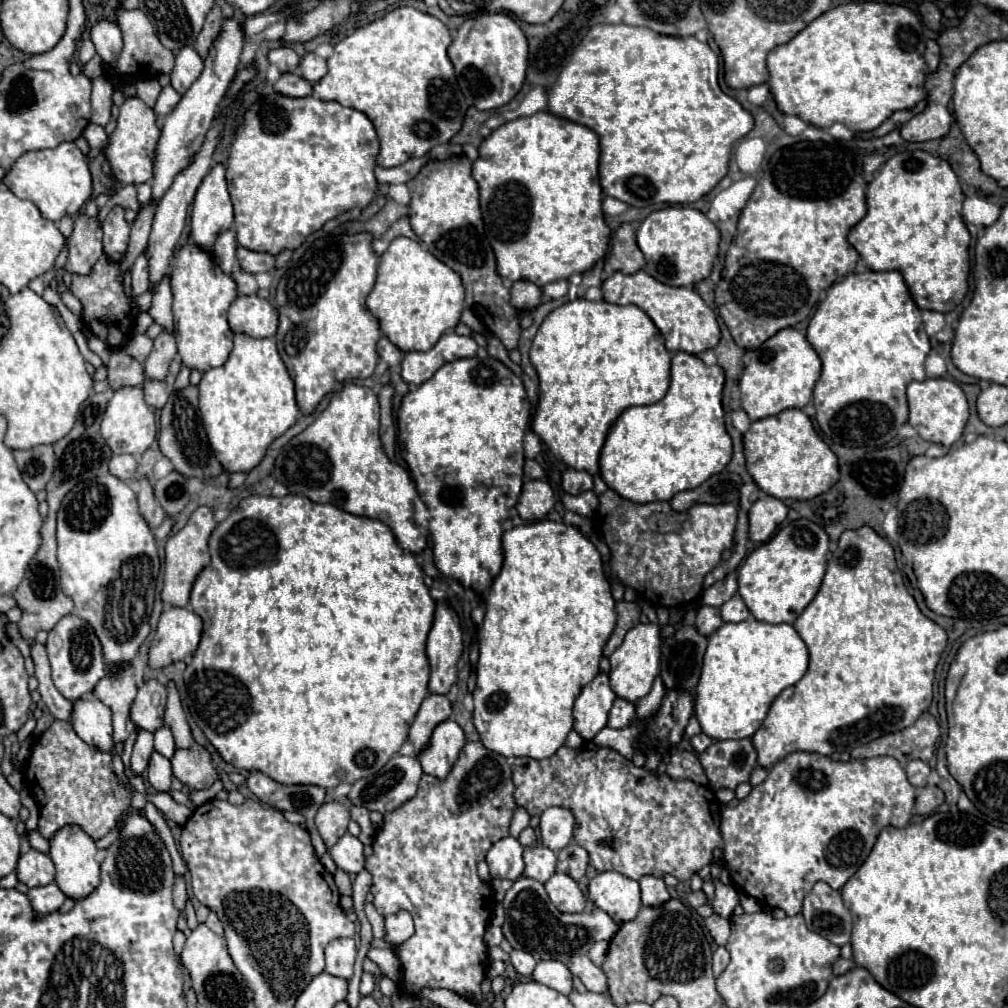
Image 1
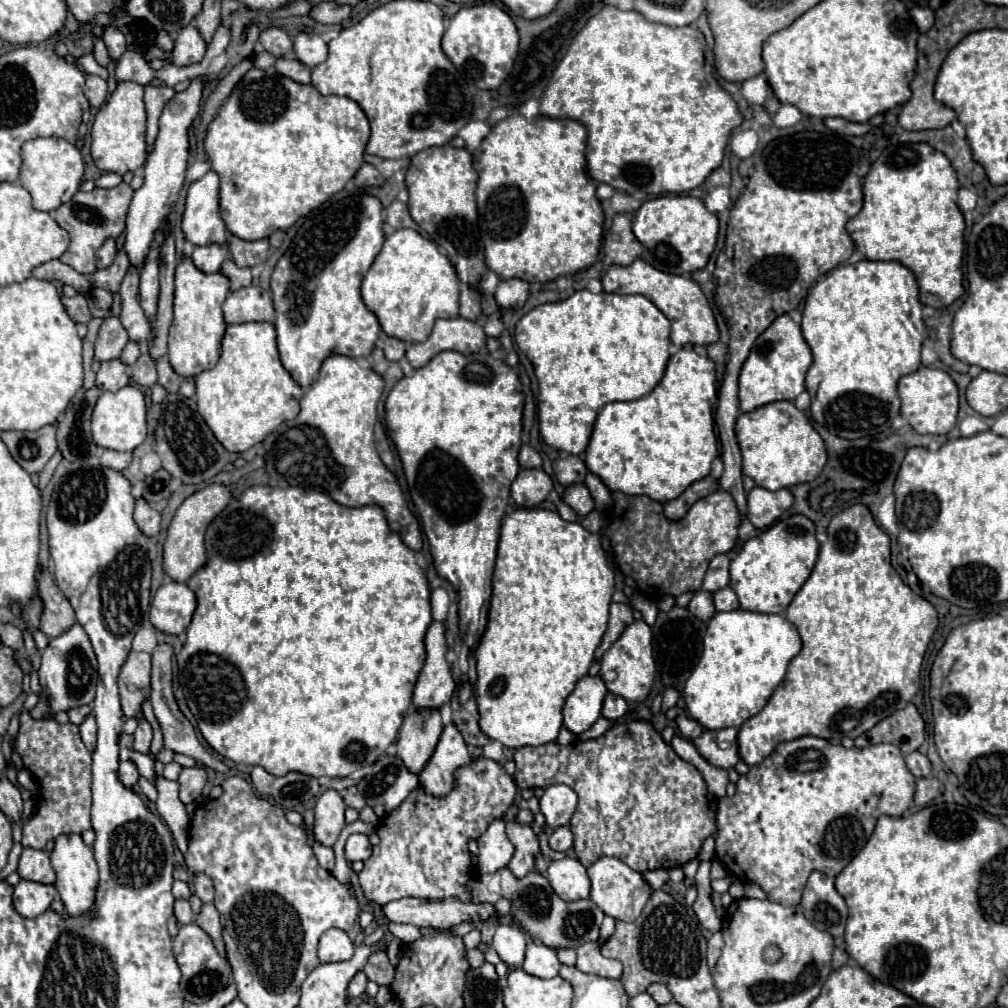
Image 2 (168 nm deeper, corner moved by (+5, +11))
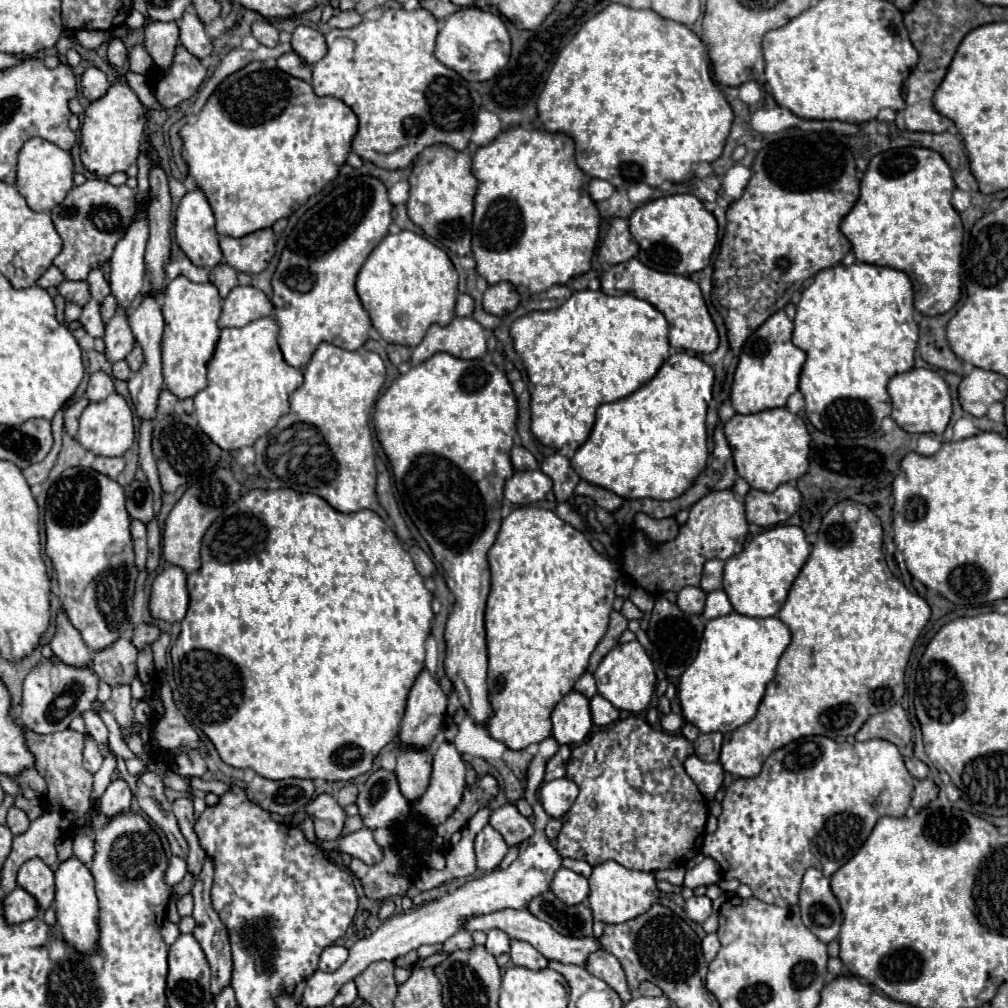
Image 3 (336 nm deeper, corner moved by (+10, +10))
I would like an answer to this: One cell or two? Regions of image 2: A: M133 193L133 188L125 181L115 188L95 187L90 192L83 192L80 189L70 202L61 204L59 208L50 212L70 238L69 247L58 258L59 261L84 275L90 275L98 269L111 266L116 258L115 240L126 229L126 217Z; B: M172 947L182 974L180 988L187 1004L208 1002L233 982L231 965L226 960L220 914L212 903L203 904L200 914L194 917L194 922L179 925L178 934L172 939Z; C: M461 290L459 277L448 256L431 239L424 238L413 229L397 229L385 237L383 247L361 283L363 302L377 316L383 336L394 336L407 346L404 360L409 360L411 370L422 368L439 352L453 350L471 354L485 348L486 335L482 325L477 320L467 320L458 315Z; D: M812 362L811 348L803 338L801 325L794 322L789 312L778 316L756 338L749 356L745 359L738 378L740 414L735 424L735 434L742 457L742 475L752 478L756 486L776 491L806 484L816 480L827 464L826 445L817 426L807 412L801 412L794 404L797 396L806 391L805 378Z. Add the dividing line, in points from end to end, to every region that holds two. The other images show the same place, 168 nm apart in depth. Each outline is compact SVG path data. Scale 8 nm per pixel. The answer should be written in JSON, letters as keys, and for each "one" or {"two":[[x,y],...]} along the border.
{"A":{"two":[[115,239],[109,237],[95,251],[95,267],[97,269]]},"B":{"two":[[194,920],[213,940],[213,945],[217,951],[225,957]]},"C":{"two":[[457,316],[438,319],[423,341],[410,343],[407,346]]},"D":{"two":[[793,401],[789,399],[770,401],[740,413]]}}

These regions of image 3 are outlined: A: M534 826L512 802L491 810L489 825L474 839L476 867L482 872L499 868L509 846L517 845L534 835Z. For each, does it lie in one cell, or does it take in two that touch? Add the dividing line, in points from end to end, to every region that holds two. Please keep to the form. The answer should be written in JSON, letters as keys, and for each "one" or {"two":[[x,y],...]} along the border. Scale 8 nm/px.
{"A":{"two":[[489,825],[505,840],[508,846]]}}

